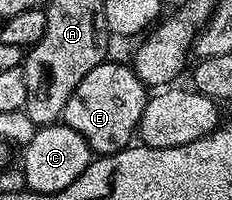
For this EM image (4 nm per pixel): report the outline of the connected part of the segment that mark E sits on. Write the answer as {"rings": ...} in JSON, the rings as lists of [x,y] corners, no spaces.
{"rings":[[[106,60],[100,62],[71,92],[67,108],[63,108],[60,121],[70,126],[89,145],[94,155],[114,154],[134,141],[141,125],[143,108],[147,101],[147,87],[141,83],[132,65]]]}

